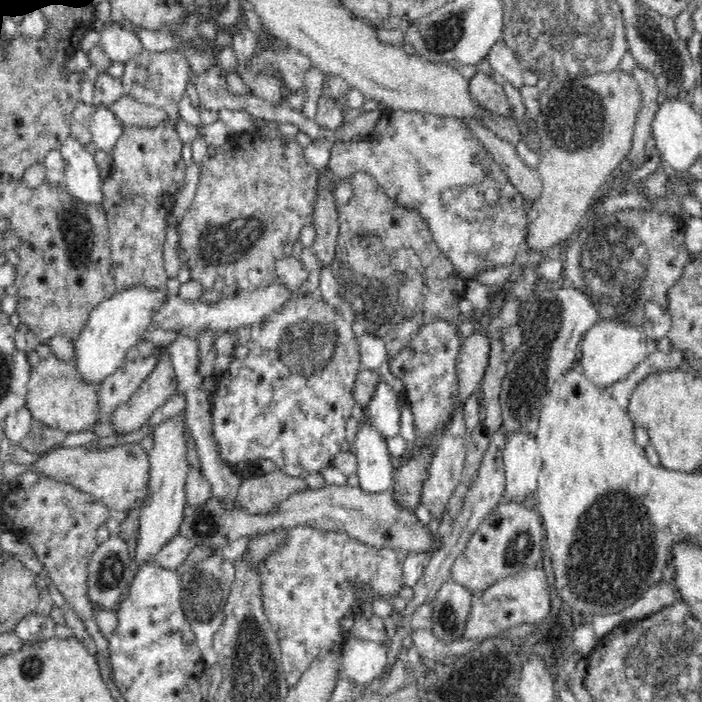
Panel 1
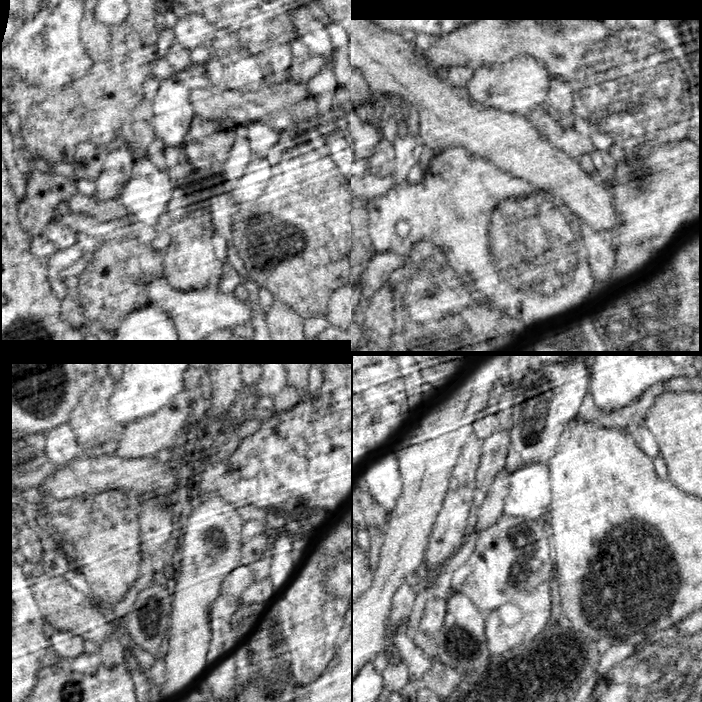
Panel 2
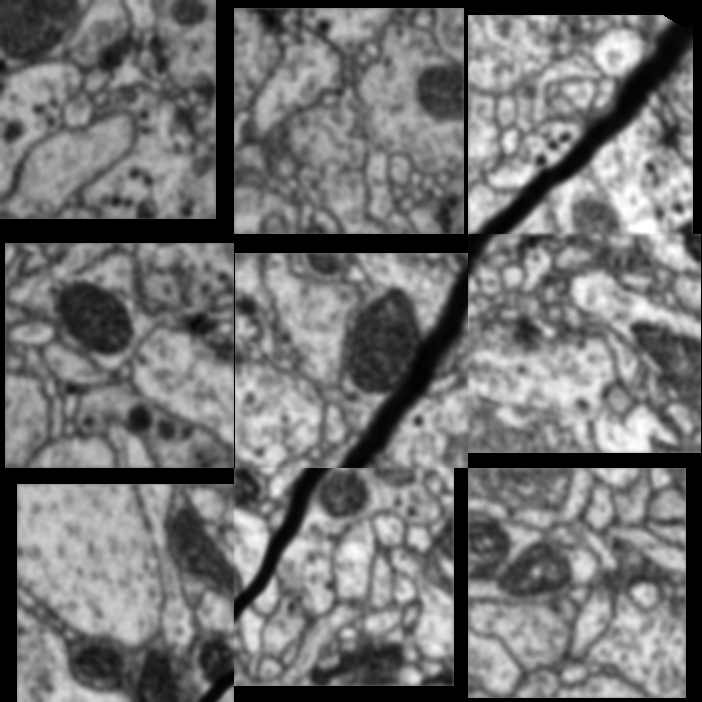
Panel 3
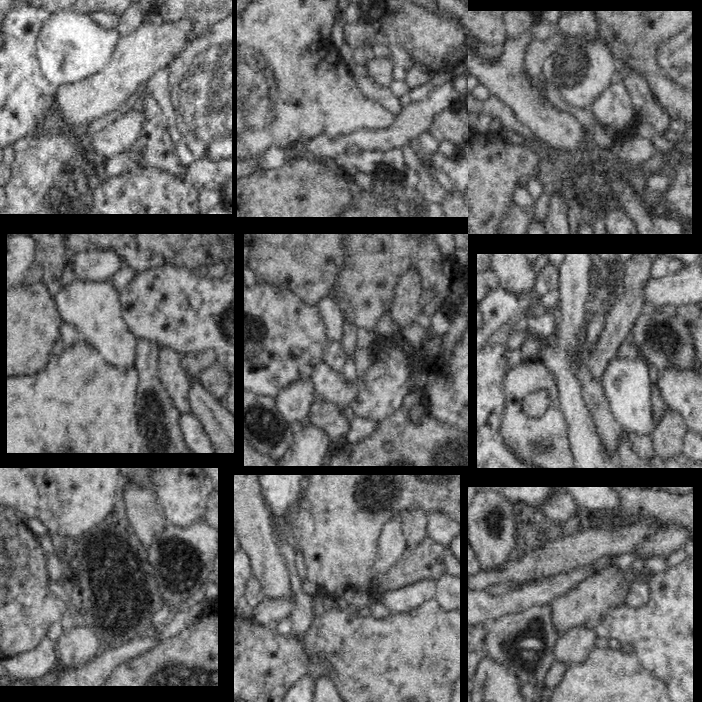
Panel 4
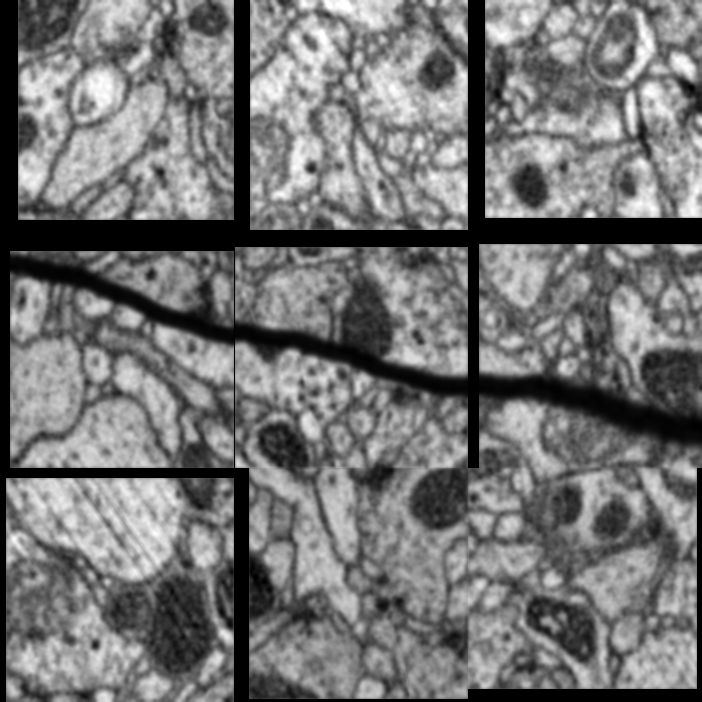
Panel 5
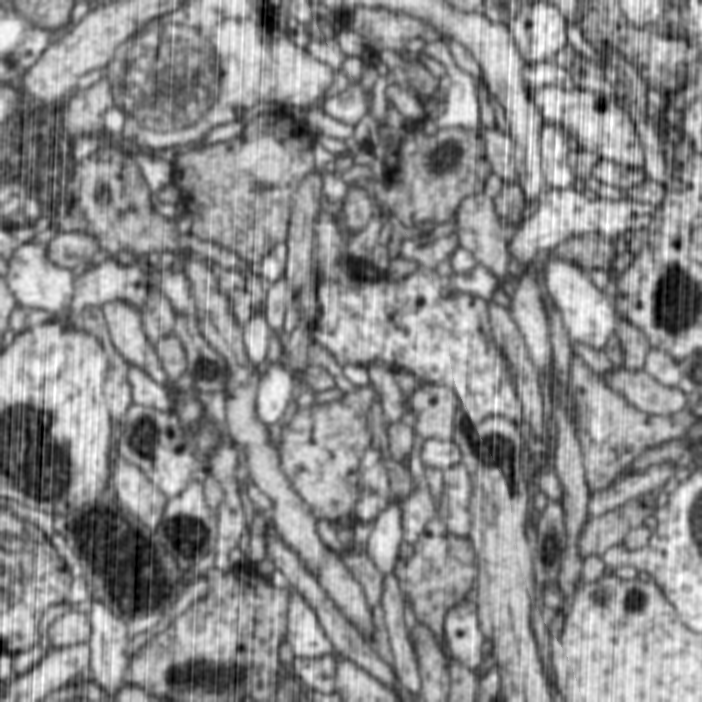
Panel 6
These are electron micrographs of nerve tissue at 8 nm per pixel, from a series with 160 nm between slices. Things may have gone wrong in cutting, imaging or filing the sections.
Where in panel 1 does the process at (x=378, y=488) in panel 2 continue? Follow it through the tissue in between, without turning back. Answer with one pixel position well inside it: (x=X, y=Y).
(x=376, y=474)

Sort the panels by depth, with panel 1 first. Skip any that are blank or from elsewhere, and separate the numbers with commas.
1, 2, 6, 4, 5, 3

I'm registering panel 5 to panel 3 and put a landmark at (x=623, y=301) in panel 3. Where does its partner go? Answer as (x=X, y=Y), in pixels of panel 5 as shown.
(x=637, y=332)

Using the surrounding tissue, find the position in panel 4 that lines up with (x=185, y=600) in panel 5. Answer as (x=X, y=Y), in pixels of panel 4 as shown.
(x=121, y=573)

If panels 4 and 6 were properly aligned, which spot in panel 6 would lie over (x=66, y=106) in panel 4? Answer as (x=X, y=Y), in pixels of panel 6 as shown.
(x=10, y=105)

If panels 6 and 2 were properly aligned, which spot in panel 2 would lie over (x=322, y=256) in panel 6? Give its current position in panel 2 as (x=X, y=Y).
(x=377, y=400)

